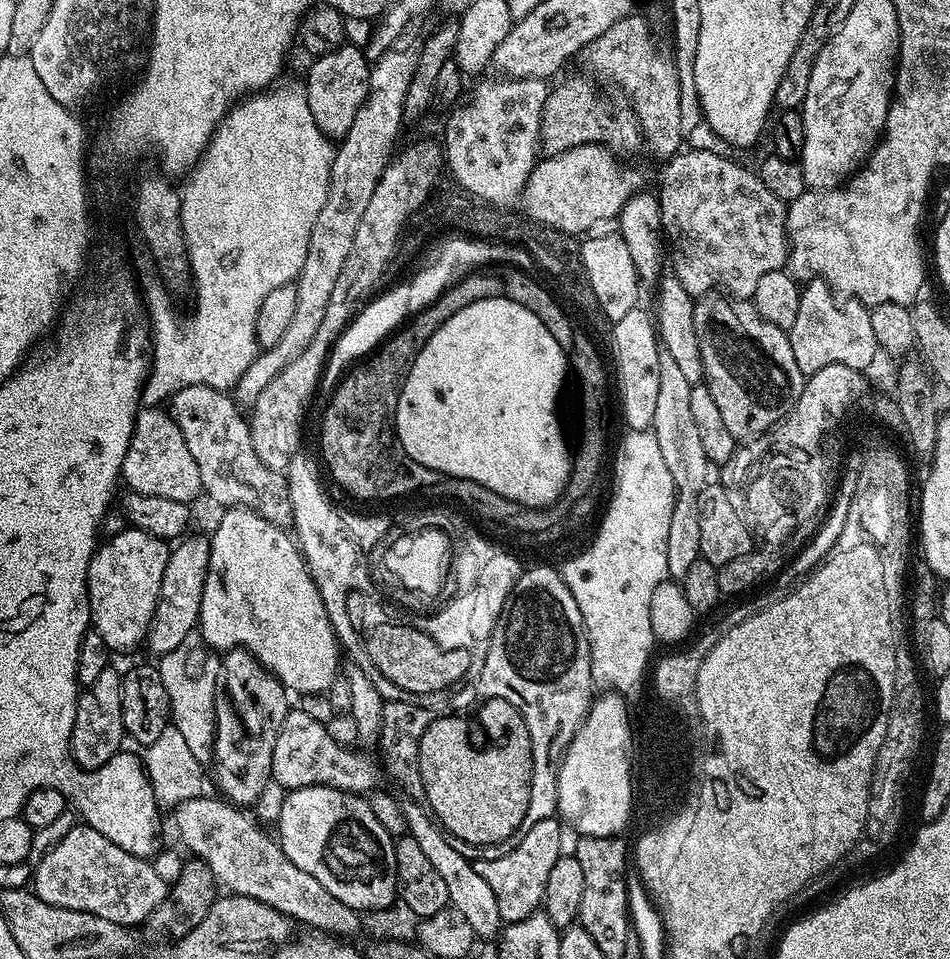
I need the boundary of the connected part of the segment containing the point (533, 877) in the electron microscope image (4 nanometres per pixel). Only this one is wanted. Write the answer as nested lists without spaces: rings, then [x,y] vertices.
[[[556,816],[542,818],[527,832],[526,838],[510,854],[502,854],[502,858],[489,860],[473,860],[474,870],[494,890],[494,898],[498,901],[498,914],[504,924],[522,922],[522,918],[530,918],[532,912],[541,911],[546,894],[546,877],[554,867],[554,862],[562,855],[560,848],[564,844],[564,832],[561,821]]]

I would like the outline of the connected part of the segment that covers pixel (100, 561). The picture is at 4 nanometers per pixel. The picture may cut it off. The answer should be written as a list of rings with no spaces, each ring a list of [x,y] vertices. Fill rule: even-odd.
[[[130,526],[122,534],[107,537],[92,556],[88,571],[91,627],[113,653],[128,652],[145,643],[154,606],[158,602],[158,590],[162,590],[162,573],[166,570],[169,551],[169,545],[165,541]]]

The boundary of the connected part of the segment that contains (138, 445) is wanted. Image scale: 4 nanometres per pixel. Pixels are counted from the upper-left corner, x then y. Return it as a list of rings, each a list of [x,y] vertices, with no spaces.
[[[144,406],[141,407],[140,411],[136,414],[136,421],[134,422],[134,430],[132,431],[132,437],[130,438],[130,446],[126,450],[126,458],[122,462],[120,471],[122,473],[123,483],[128,483],[127,487],[133,492],[138,494],[158,494],[158,498],[174,498],[174,502],[182,502],[186,505],[193,503],[192,499],[196,495],[201,495],[202,492],[202,474],[198,474],[198,462],[194,462],[194,457],[190,455],[190,449],[186,446],[186,438],[182,438],[182,430],[178,430],[176,425],[176,419],[167,411],[163,412],[163,407],[160,406]]]

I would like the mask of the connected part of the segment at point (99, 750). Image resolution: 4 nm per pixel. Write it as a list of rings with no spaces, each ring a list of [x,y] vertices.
[[[109,666],[98,674],[93,684],[87,685],[76,697],[74,730],[70,738],[72,757],[80,768],[93,772],[106,766],[125,747],[126,733],[122,722],[122,672]]]

